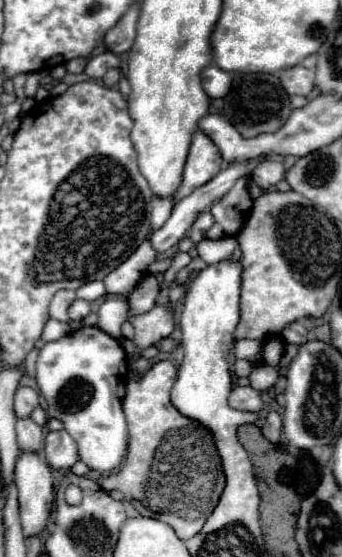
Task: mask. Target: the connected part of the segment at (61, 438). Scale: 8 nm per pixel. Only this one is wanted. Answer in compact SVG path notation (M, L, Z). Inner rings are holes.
M51 431L45 437L45 459L53 469L71 469L79 461L77 443L67 431Z

